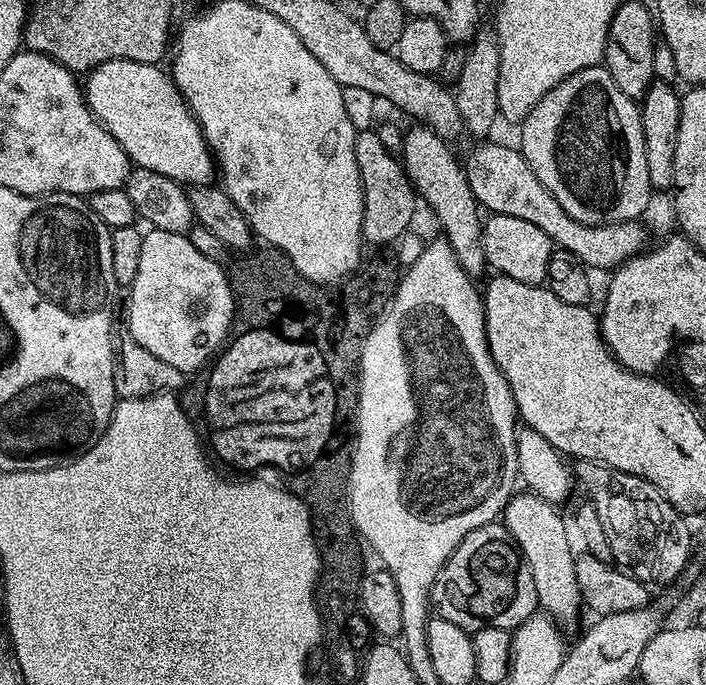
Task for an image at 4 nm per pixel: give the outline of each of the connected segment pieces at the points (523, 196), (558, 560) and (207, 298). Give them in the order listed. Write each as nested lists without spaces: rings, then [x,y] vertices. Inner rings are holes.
[[[492,142],[473,143],[476,145],[469,150],[468,160],[463,161],[463,166],[477,204],[489,213],[510,214],[510,218],[523,218],[531,222],[552,240],[557,249],[569,252],[589,270],[615,270],[630,257],[645,251],[650,232],[643,223],[627,220],[621,224],[583,224],[570,218],[570,214],[558,206],[558,198],[554,198],[554,194],[550,194],[550,190],[546,190],[546,186],[542,186],[542,182],[538,182],[538,178],[528,169],[519,147],[488,143]]]
[[[524,490],[513,495],[504,507],[502,523],[519,546],[524,561],[530,566],[534,578],[537,605],[557,625],[572,624],[580,616],[582,601],[578,580],[575,577],[576,559],[572,554],[572,544],[568,541],[568,528],[559,516],[557,505],[538,498],[532,492]]]
[[[149,227],[142,238],[138,275],[127,293],[127,335],[178,370],[195,367],[215,348],[236,314],[229,273],[220,267],[199,252],[185,233]]]

